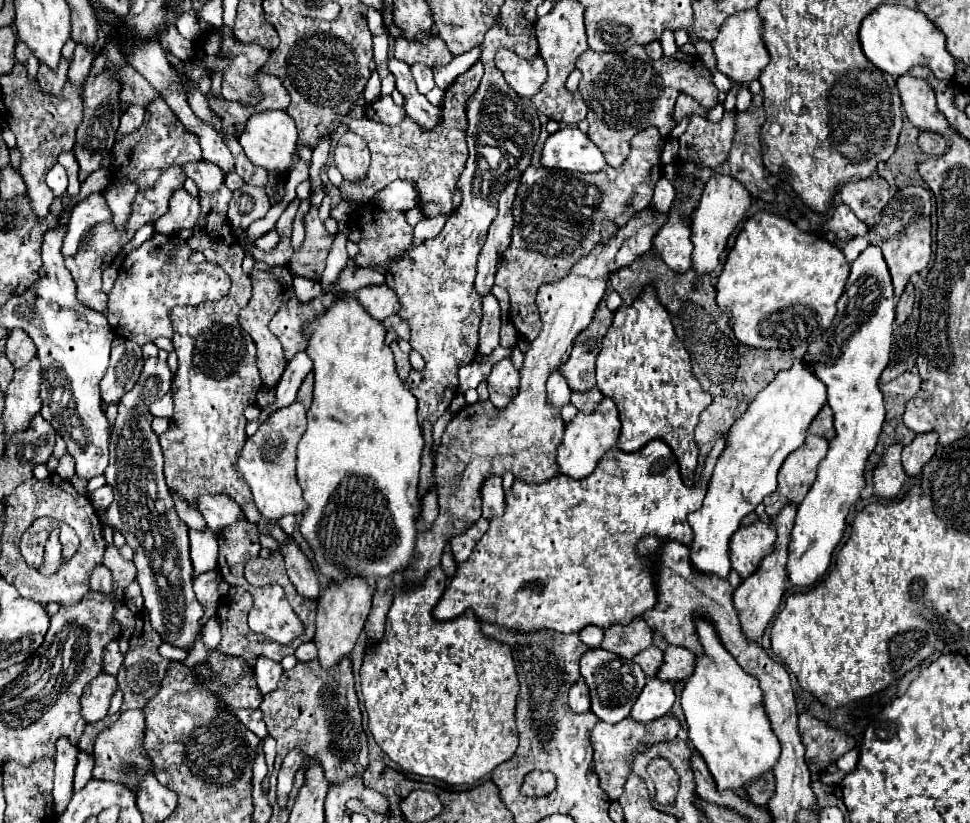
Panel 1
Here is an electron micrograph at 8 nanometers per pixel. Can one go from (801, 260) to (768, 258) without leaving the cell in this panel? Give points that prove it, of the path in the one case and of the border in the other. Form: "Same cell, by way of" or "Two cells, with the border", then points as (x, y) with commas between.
Same cell, by way of (783, 246)

